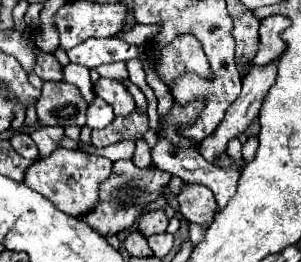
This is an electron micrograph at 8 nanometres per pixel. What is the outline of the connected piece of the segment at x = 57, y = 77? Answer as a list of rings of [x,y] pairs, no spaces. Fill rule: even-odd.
[[[34,47],[34,51],[36,51],[36,57],[38,57],[34,73],[36,73],[42,81],[62,81],[64,75],[62,75],[62,65],[58,63],[58,59],[56,59],[54,55],[42,53],[38,47]]]

